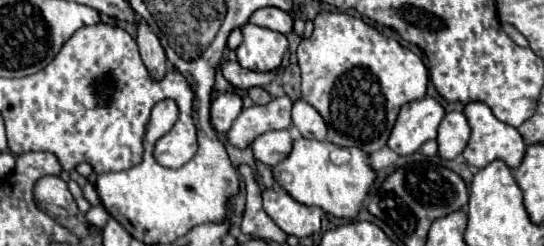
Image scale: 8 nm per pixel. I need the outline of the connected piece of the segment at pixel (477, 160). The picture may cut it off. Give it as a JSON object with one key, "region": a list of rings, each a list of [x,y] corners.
{"region":[[[470,102],[470,104],[466,104],[464,114],[466,114],[468,124],[472,128],[472,136],[468,140],[468,146],[462,152],[464,160],[470,166],[474,166],[474,168],[484,168],[492,160],[504,160],[512,170],[516,170],[520,166],[524,154],[526,154],[526,144],[524,144],[522,136],[518,134],[518,130],[514,126],[510,126],[510,124],[500,122],[484,102]]]}

